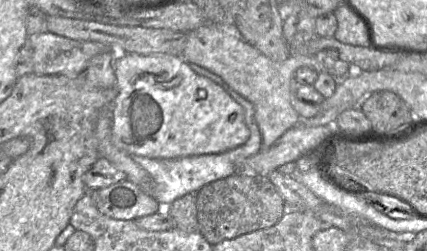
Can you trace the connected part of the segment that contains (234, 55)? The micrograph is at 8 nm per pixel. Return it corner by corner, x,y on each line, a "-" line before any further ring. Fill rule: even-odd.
207,22
187,32
182,57
188,63
197,64
220,76
233,90
253,104
255,121
262,136
262,149
269,148
288,129
301,122
299,114
291,104
295,71
305,66
322,73
322,65
314,57
290,55
284,61
273,61
245,41
235,31
235,25
232,30
213,22

